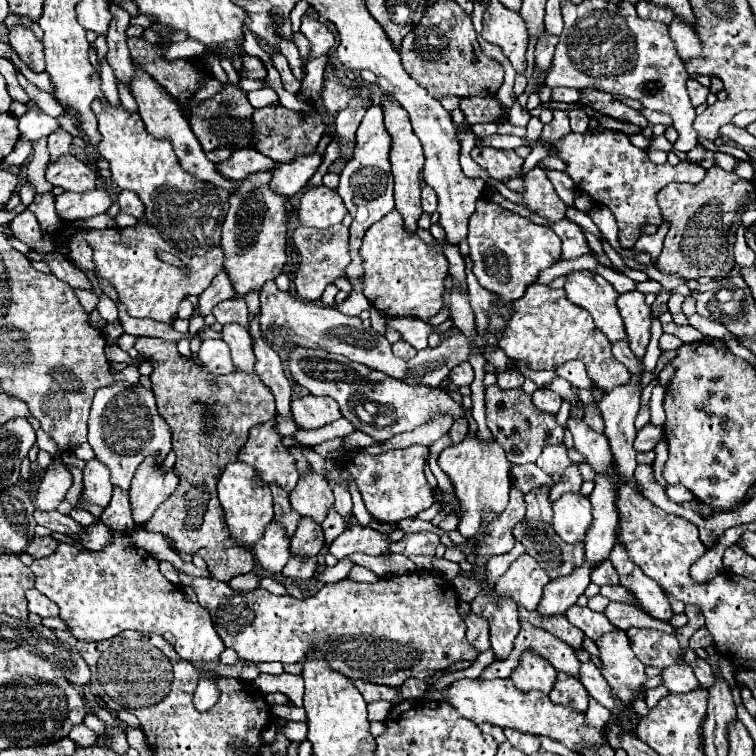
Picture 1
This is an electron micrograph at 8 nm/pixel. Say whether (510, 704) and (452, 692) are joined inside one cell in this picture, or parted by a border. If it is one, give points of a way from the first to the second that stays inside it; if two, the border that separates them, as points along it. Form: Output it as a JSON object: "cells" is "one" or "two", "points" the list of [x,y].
{"cells":"one","points":[[508,707],[491,701]]}

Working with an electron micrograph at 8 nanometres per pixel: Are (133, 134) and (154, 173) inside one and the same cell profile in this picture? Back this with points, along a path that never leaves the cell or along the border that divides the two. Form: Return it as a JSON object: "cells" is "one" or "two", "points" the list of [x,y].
{"cells":"one","points":[[146,147],[152,171]]}

